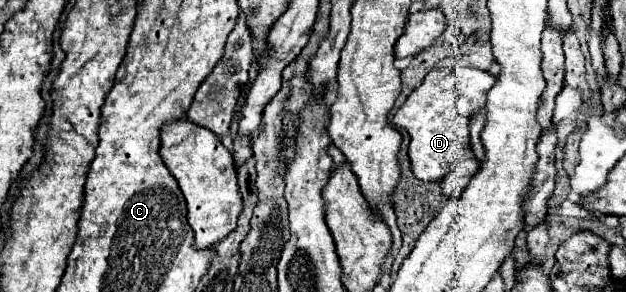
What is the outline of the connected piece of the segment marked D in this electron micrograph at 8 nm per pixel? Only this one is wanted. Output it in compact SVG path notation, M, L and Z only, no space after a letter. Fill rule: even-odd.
M433 69L427 73L425 81L407 97L403 107L395 113L393 123L397 127L403 127L411 137L409 161L411 161L413 175L417 179L441 181L447 175L447 171L451 173L455 169L462 172L462 166L463 169L465 167L466 176L473 176L473 173L477 171L477 157L475 157L471 143L469 143L469 119L485 107L487 91L493 85L495 85L495 77L487 71L481 71L481 69Z

